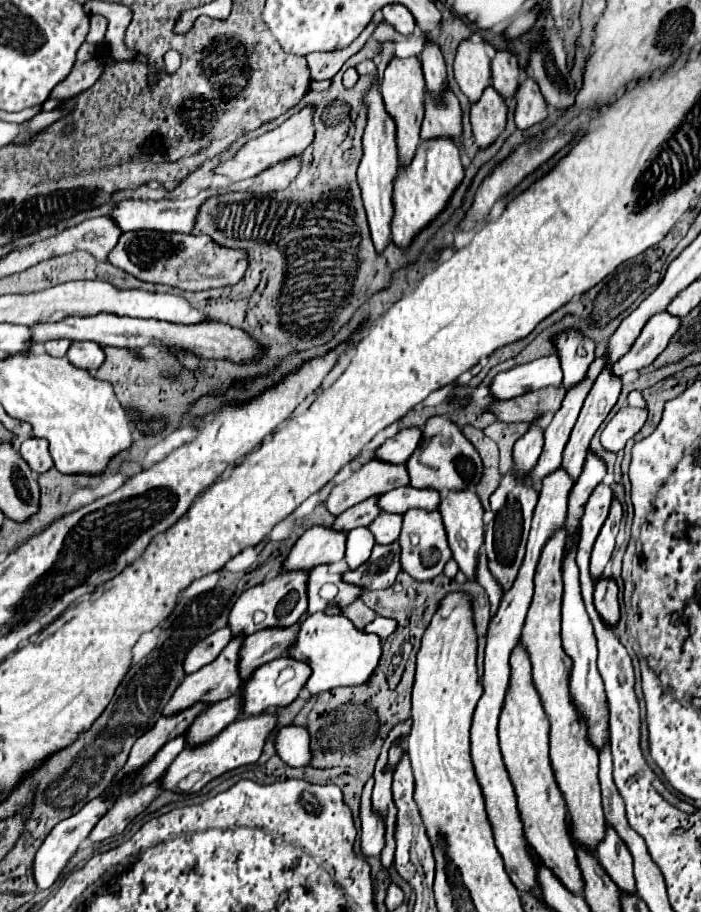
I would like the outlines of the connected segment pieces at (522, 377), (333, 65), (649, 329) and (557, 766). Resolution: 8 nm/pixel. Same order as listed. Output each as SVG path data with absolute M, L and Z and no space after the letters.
M551 354L497 374L495 380L491 382L491 392L497 400L509 400L529 390L541 390L545 386L559 388L561 382L563 382L563 372L559 356Z
M371 22L349 48L343 48L337 52L311 52L307 56L311 78L313 80L327 80L327 78L335 76L341 70L341 66L347 62L347 58L351 58L355 52L361 50L361 46L367 42L367 38L371 36L373 30L375 30L375 24Z
M661 312L645 324L641 336L635 340L631 352L627 352L615 366L613 374L623 376L625 372L639 372L641 368L649 366L669 344L669 340L679 332L681 318L671 316L669 312Z
M565 528L545 544L545 552L541 552L541 560L535 572L535 596L529 606L525 626L521 632L521 644L525 646L531 660L531 676L533 686L537 688L543 710L549 718L549 754L551 766L555 772L555 780L569 808L569 818L573 824L573 838L579 844L595 850L597 840L601 840L605 832L605 818L601 808L601 790L597 780L597 748L589 740L587 720L581 716L579 708L573 702L569 690L569 676L573 660L565 654L561 642L561 596L563 596L563 580L561 580L561 560L565 554Z

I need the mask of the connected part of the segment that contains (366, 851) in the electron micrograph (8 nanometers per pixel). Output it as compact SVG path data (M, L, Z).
M369 780L363 788L361 794L361 854L365 858L371 856L379 856L381 846L385 846L383 834L385 834L385 826L381 824L381 816L375 816L371 812L371 788L373 788L373 780Z

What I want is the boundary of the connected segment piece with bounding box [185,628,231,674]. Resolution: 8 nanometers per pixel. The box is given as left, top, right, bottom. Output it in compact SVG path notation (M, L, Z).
M221 628L217 632L213 632L211 636L199 640L185 656L185 672L197 672L201 666L213 662L221 650L229 644L231 640L231 628Z

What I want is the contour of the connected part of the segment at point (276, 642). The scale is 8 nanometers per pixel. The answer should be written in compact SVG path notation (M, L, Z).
M307 612L301 616L299 622L285 628L263 628L251 634L245 640L245 648L241 648L241 678L245 680L253 670L263 666L269 660L285 656L299 634L299 624L305 620Z

